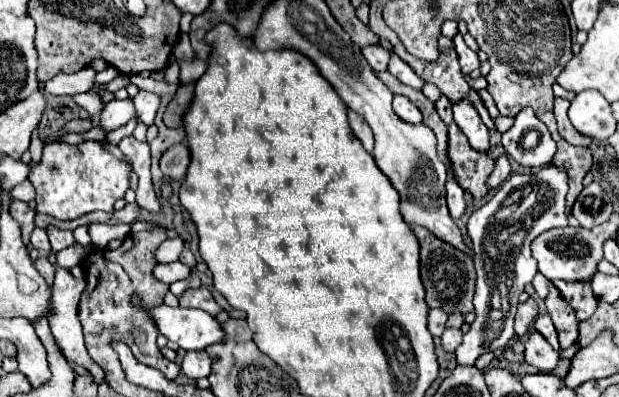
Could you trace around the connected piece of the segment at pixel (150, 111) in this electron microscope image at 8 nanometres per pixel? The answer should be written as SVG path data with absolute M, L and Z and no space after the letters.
M138 91L138 95L132 99L134 107L136 107L136 117L138 121L142 121L144 125L152 125L154 123L154 115L158 109L158 95L148 93L148 91Z

